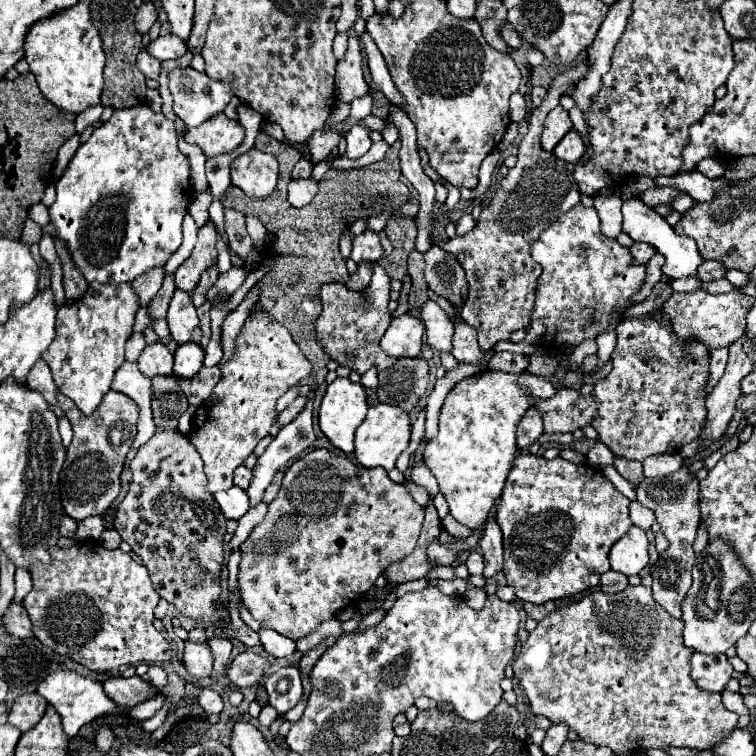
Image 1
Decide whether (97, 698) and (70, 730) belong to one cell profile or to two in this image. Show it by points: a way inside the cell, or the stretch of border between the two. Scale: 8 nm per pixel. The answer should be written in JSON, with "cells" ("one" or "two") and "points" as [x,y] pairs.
{"cells":"one","points":[[86,714]]}

